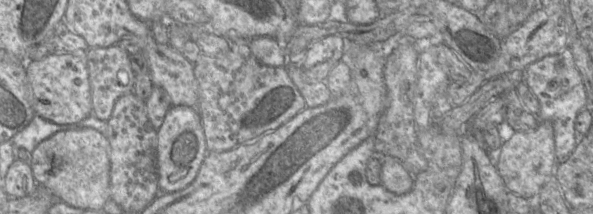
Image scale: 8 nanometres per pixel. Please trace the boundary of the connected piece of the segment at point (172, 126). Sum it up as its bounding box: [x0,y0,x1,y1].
[156,105,207,193]

